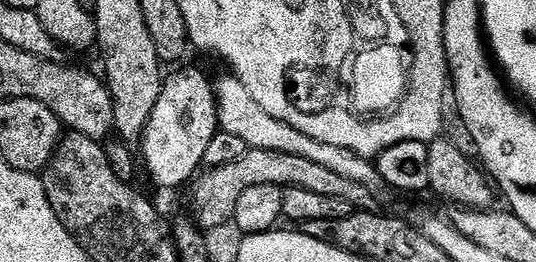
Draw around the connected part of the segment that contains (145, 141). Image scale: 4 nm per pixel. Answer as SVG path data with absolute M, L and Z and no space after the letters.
M181 70L170 78L168 75L161 88L159 104L155 104L155 112L151 112L151 118L145 125L145 135L141 137L139 143L144 173L146 170L150 180L165 190L173 190L176 186L183 185L185 181L188 183L202 169L207 144L211 144L211 140L218 132L217 92L211 78L209 82L208 76L201 70Z

